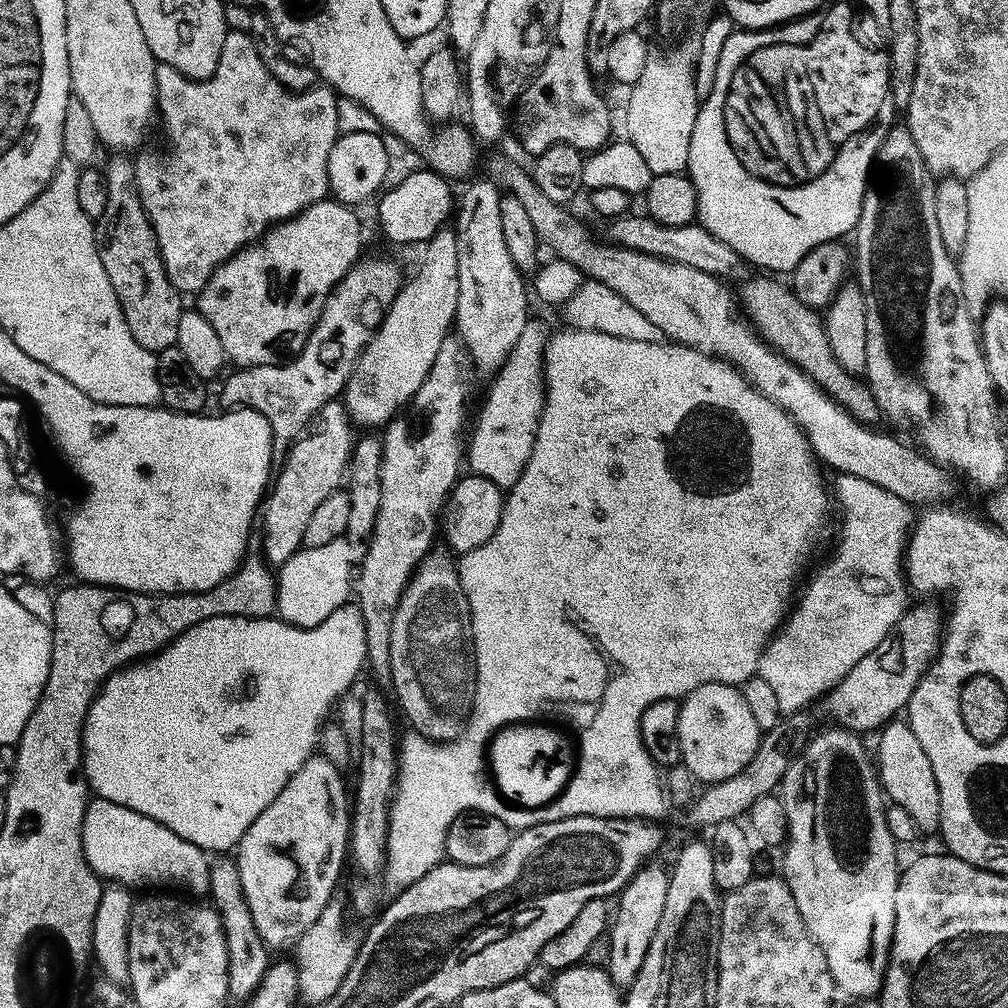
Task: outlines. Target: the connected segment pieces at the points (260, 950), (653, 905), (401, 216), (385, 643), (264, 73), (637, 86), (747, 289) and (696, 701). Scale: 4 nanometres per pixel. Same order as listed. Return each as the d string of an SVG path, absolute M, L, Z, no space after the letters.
M220 854L210 864L210 886L208 896L220 915L222 930L226 938L226 954L228 955L228 994L238 1002L249 1000L260 988L262 978L270 963L270 949L264 944L255 929L254 917L247 905L246 894L243 893L239 878L239 866L231 855Z
M651 864L641 867L640 871L628 881L626 887L620 889L618 899L615 901L615 903L617 902L616 908L614 904L614 915L610 920L610 931L606 936L606 942L608 938L608 964L606 963L606 971L612 983L620 990L627 990L634 982L634 978L638 978L638 970L642 970L642 958L646 958L646 950L650 950L650 942L654 938L654 930L658 930L658 922L662 922L662 910L666 906L669 869L667 867L659 868L658 865Z
M421 168L404 177L380 197L378 218L385 236L396 244L424 244L449 221L454 210L451 183L429 168Z
M450 334L442 342L442 346L438 350L438 355L434 357L434 366L430 366L430 370L426 374L426 382L422 382L422 386L416 392L414 397L414 405L421 412L422 415L428 416L428 421L421 426L417 432L412 432L412 428L406 421L400 420L401 418L393 418L388 421L386 427L382 432L382 439L384 442L384 449L382 450L382 502L378 505L378 518L374 522L374 530L372 537L368 539L368 549L364 555L364 559L359 561L358 575L354 580L354 596L358 601L360 609L360 617L364 623L366 630L366 650L368 651L368 659L366 661L367 667L372 667L372 672L378 679L387 681L390 677L390 626L394 622L394 610L398 610L398 602L402 598L402 594L406 590L406 586L412 581L412 574L419 568L425 556L433 551L432 539L437 539L438 536L438 513L443 509L446 501L449 499L451 490L455 486L458 477L461 475L462 461L466 456L466 440L465 437L460 437L464 432L464 423L468 420L468 412L464 407L468 404L468 395L472 392L472 376L474 377L474 365L472 357L469 355L468 349L464 341L459 335Z
M229 31L222 50L222 58L218 62L218 70L214 70L214 74L205 80L191 80L186 78L186 74L178 74L178 70L174 70L174 66L157 63L156 106L158 120L164 123L164 132L168 135L168 144L172 147L172 153L166 157L142 156L139 159L136 158L134 162L136 189L140 195L140 200L144 203L144 208L148 212L148 221L152 223L168 281L181 294L188 294L188 292L199 294L214 274L214 270L225 260L229 260L235 252L247 248L250 244L255 244L273 224L300 215L303 208L309 208L311 204L317 204L329 195L328 163L330 162L330 150L334 150L336 137L341 135L338 126L337 99L337 93L327 86L308 88L305 92L292 92L288 88L283 88L278 82L278 78L274 78L274 74L270 74L270 70L262 62L262 58L256 49L256 43L248 32Z
M695 39L688 40L681 48L676 48L664 60L661 68L655 68L652 62L645 64L644 73L636 83L627 89L628 105L624 108L624 128L626 138L642 154L646 166L650 166L653 176L684 172L690 158L690 134L694 134L694 118L702 103L696 94L696 53L698 44Z
M756 274L753 280L745 282L741 288L738 288L738 299L742 305L742 311L749 320L752 321L752 327L760 333L760 337L768 343L771 348L781 352L787 360L794 362L799 366L815 384L820 386L823 392L827 392L837 404L841 404L847 412L862 424L869 426L875 425L875 420L881 419L882 413L878 405L876 405L876 398L872 393L872 389L868 387L867 383L860 384L853 373L845 370L838 362L838 358L834 356L830 348L830 342L826 336L823 319L818 315L817 309L810 308L803 304L794 294L791 287L779 284L779 279L773 278L768 274Z
M703 684L698 686L679 701L678 742L680 743L680 759L689 772L693 772L697 781L705 785L717 784L726 778L734 777L742 771L759 748L762 733L758 722L754 722L746 702L742 698L739 687L731 684Z

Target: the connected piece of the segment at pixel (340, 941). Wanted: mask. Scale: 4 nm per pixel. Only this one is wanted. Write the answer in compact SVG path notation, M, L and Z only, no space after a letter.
M331 902L322 910L321 916L308 930L301 934L294 944L296 957L294 963L298 974L298 986L300 987L299 999L308 1004L323 1005L325 1000L332 997L338 990L342 978L350 970L352 960L356 956L357 941L351 940L344 933L344 912Z

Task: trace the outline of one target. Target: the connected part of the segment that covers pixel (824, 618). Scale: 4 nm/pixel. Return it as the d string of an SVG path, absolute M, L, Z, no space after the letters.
M840 474L835 479L834 500L840 503L840 512L844 515L844 521L840 524L840 541L836 544L836 557L817 570L800 605L798 600L776 635L764 647L760 659L758 674L770 682L778 698L778 710L782 714L803 713L811 700L820 700L836 684L842 682L856 662L865 658L866 654L870 654L888 637L904 616L908 604L906 602L910 597L902 561L914 523L913 509L902 498L890 494L890 490L882 490L882 486L866 482L866 478Z

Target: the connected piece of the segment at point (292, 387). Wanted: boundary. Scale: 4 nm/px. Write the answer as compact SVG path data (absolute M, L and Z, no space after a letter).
M361 259L329 294L316 329L303 350L287 362L229 371L228 381L220 388L221 398L229 400L229 405L250 408L264 415L275 436L275 451L287 453L318 409L343 393L357 358L384 321L388 307L400 293L401 283L400 268L394 261Z

